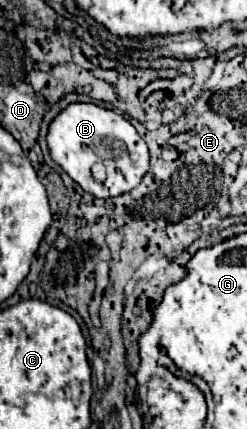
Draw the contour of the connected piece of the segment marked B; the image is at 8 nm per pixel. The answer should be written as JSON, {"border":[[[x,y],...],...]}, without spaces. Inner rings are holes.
{"border":[[[72,103],[68,105],[50,125],[50,131],[48,131],[48,147],[50,147],[50,155],[52,159],[88,193],[92,193],[94,197],[118,197],[130,189],[134,189],[142,177],[146,175],[148,171],[148,161],[150,161],[150,155],[148,155],[148,147],[144,143],[144,139],[138,135],[138,131],[118,113],[114,113],[112,109],[104,109],[104,107],[98,107],[98,105],[92,105],[92,103]],[[94,161],[100,161],[106,165],[108,169],[108,179],[106,183],[94,183],[92,175],[90,175],[90,167]]]}

